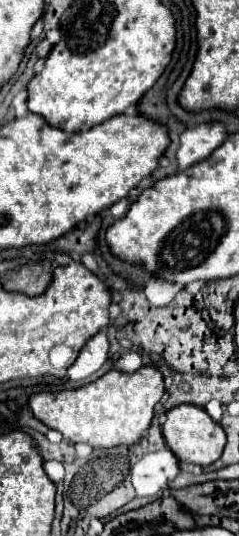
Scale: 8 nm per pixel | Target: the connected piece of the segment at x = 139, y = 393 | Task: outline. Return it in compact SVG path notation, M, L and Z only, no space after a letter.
M143 366L133 374L109 370L95 382L63 392L39 392L29 398L33 416L47 428L63 434L71 444L85 442L93 448L113 448L121 444L135 444L147 432L153 408L165 392L163 376L153 366Z

